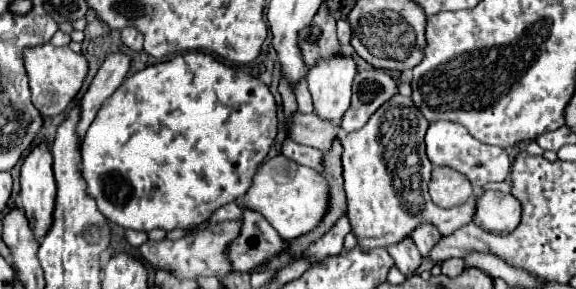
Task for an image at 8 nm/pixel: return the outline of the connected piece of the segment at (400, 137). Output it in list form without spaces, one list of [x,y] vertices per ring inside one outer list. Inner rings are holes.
[[[396,93],[380,105],[368,123],[342,137],[344,191],[348,197],[348,219],[362,249],[390,247],[408,237],[420,221],[432,221],[442,235],[468,225],[476,213],[476,199],[452,209],[440,209],[428,195],[432,163],[424,153],[424,133],[428,121],[416,109],[410,97]]]

